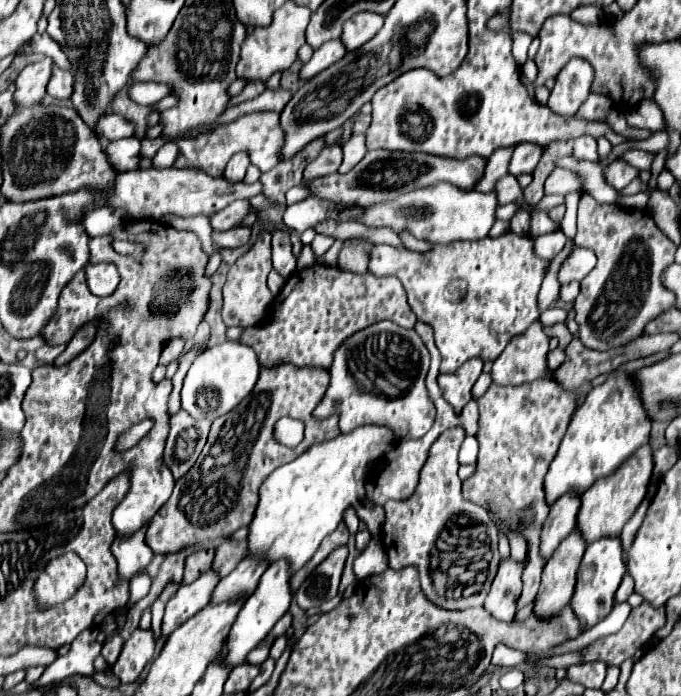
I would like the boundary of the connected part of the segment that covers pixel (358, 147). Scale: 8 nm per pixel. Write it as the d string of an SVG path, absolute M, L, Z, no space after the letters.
M351 135L351 139L343 145L343 163L339 167L339 173L347 173L349 163L363 159L365 153L367 153L367 147L363 143L363 135Z

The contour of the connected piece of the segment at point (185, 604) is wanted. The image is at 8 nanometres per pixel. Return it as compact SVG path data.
M209 569L197 581L181 585L173 599L167 603L161 625L161 637L169 637L179 625L183 625L195 613L199 613L209 603L215 583L219 583L219 577L213 573L213 569Z

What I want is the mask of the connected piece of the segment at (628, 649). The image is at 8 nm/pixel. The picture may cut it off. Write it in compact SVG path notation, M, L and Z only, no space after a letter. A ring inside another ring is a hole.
M643 601L639 607L631 609L629 619L619 633L597 639L585 649L585 661L607 661L609 665L621 665L625 659L633 657L637 649L647 645L665 621L665 607L651 607L651 603Z

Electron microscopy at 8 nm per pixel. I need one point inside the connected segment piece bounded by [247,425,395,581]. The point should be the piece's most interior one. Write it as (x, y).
(300, 503)

